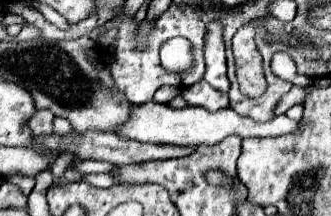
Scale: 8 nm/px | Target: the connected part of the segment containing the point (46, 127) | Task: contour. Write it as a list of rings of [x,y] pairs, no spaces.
[[[37,110],[33,118],[29,120],[29,128],[33,130],[35,136],[45,136],[53,134],[53,116],[49,110]]]

